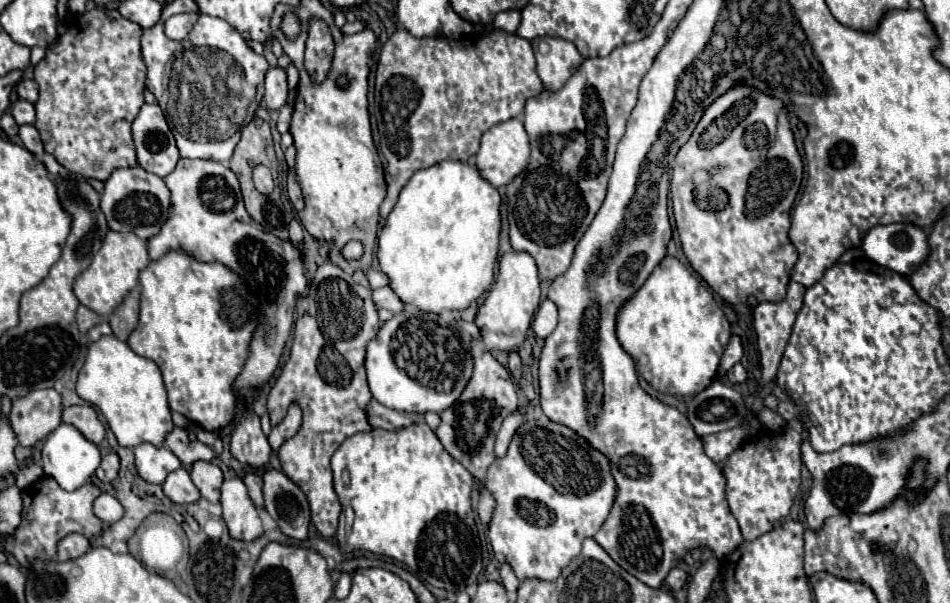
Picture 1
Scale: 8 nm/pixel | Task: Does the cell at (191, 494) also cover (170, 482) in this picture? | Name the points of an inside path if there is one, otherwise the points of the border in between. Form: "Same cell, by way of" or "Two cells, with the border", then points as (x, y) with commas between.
Same cell, by way of (185, 483)

